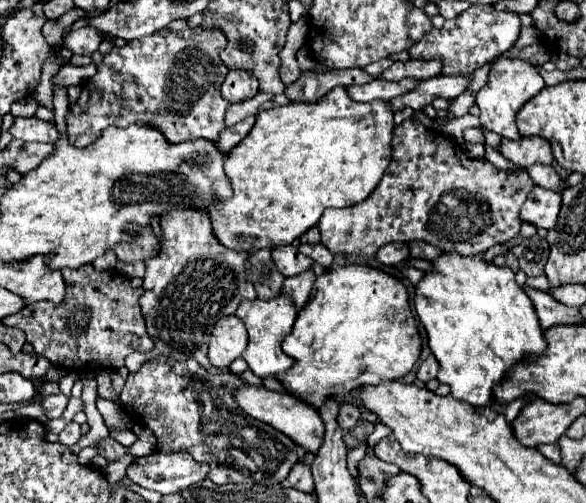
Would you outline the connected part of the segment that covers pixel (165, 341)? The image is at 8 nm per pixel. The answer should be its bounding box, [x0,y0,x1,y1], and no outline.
[125,210,255,374]

